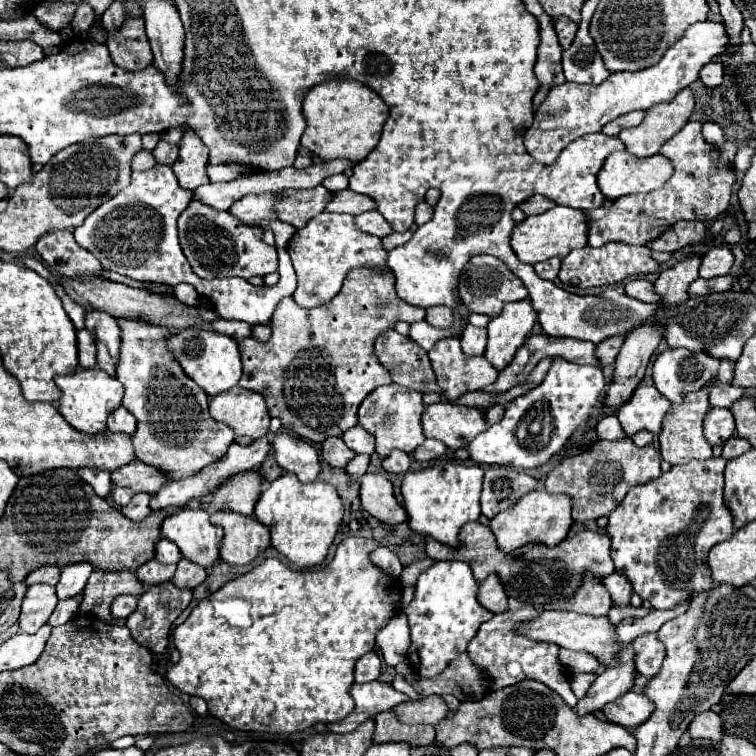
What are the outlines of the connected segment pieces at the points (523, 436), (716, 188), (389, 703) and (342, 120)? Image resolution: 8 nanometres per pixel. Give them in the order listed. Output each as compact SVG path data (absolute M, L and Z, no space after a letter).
M555 357L545 381L539 387L511 401L503 421L491 425L469 443L467 449L471 453L471 461L487 465L513 465L519 469L533 469L547 463L585 419L601 413L603 391L605 377L599 367L577 365Z
M689 121L675 137L671 137L663 147L665 155L673 167L673 177L657 191L625 195L611 203L611 207L597 207L587 211L589 215L589 245L601 247L609 241L625 241L629 245L647 245L663 235L665 229L677 221L713 221L725 213L731 197L731 187L735 183L735 169L719 161L719 151L701 137L701 123Z
M373 681L373 683L355 683L351 687L351 695L355 695L355 709L339 723L329 723L327 731L331 733L349 733L357 725L361 725L367 719L373 719L377 713L391 711L401 701L407 701L409 697L395 691L393 685Z
M331 79L313 87L305 95L303 115L307 119L307 129L301 137L301 147L323 161L347 159L351 163L359 163L379 143L381 129L389 117L389 107L363 83L351 79Z

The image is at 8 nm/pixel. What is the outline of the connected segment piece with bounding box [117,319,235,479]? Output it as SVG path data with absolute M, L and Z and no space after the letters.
M117 319L117 323L121 329L121 355L117 361L117 379L125 385L123 407L131 411L137 419L137 431L131 437L137 459L159 469L169 479L183 479L195 475L203 467L221 459L227 453L227 447L233 443L235 433L231 427L217 423L209 415L207 393L185 375L181 365L175 361L171 349L167 349L167 337L173 333L173 329L139 319Z

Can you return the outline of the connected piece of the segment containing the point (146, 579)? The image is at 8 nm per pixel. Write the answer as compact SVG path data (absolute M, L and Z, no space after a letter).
M157 559L147 561L145 565L141 565L141 567L135 571L137 579L139 579L143 585L149 585L149 587L159 585L159 583L165 583L165 581L171 581L173 573L175 573L175 565L163 565L163 563L159 563Z

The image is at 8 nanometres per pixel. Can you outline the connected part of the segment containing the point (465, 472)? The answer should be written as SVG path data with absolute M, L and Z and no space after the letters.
M439 459L431 467L425 467L421 471L409 471L403 477L401 485L403 507L409 513L409 527L417 533L437 539L443 545L457 547L459 529L469 521L477 521L481 515L481 483L483 467L475 463L461 463L455 459Z

